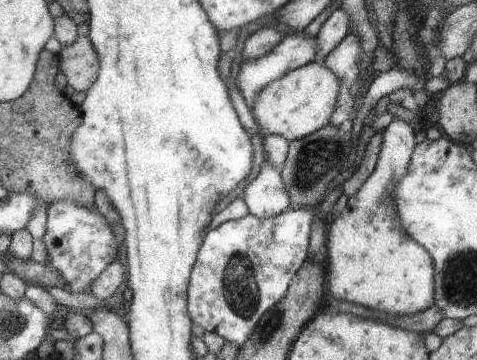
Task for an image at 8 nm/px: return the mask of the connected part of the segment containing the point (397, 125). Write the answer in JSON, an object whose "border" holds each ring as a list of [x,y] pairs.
{"border":[[[395,117],[383,134],[372,174],[348,198],[327,232],[328,287],[331,297],[392,315],[414,315],[428,309],[435,297],[432,254],[404,229],[393,198],[394,188],[408,172],[415,146],[413,128]]]}

